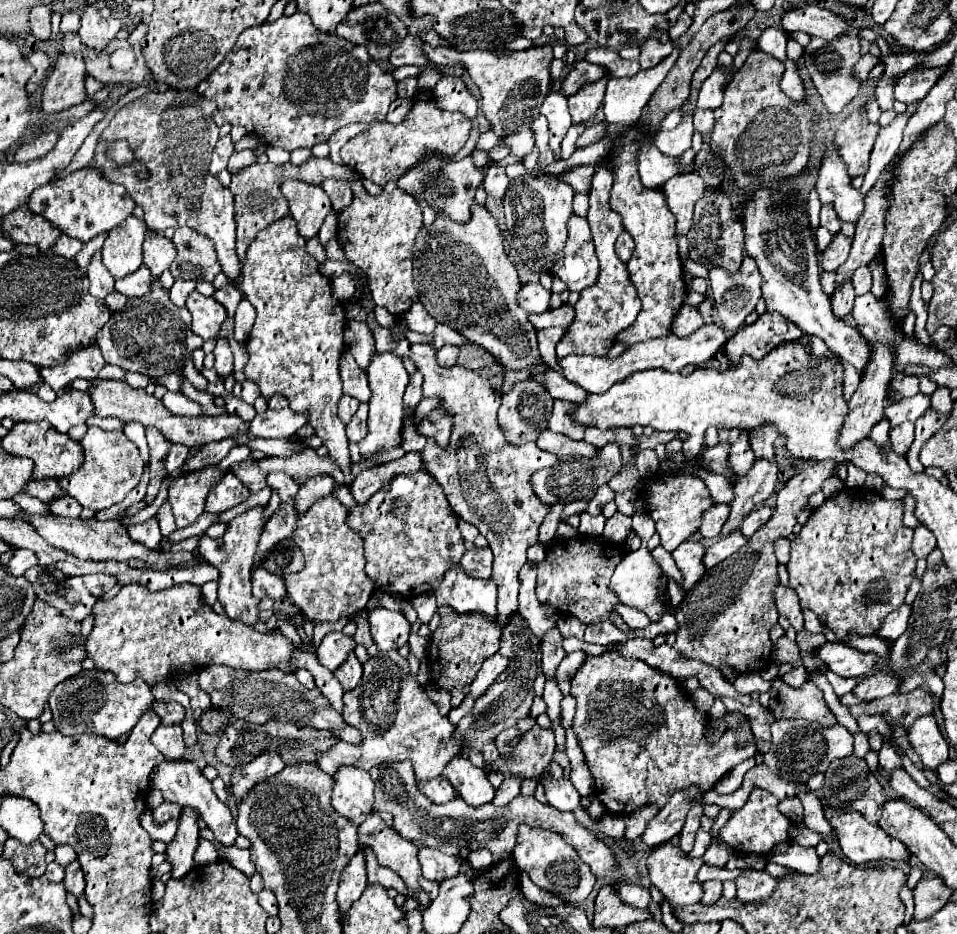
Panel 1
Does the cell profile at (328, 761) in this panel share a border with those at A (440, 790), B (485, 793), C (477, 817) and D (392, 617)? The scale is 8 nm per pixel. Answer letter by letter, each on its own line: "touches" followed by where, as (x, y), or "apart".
A: touches (428, 777)
B: touches (447, 762)
C: touches (397, 761)
D: touches (389, 649)

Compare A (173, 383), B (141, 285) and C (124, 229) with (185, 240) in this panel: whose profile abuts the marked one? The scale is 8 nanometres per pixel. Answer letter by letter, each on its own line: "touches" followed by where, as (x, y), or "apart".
A: apart
B: apart
C: apart

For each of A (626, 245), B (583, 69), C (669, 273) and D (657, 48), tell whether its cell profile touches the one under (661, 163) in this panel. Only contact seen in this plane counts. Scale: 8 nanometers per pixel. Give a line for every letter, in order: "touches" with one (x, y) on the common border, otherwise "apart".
A: apart
B: apart
C: touches (638, 169)
D: apart

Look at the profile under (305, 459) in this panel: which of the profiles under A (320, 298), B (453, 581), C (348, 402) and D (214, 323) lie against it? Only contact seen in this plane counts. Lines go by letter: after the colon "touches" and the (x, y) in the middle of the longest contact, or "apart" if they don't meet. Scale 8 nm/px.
A: touches (339, 467)
B: apart
C: apart
D: apart

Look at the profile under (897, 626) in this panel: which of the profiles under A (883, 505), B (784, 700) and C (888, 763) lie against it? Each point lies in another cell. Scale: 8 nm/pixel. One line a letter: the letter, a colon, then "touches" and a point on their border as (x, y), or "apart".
A: touches (886, 616)
B: apart
C: apart

